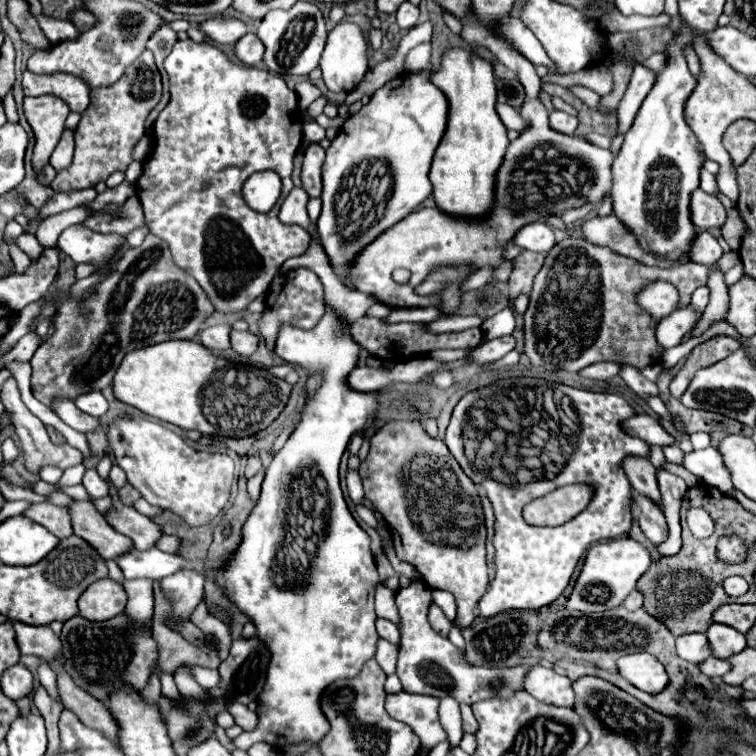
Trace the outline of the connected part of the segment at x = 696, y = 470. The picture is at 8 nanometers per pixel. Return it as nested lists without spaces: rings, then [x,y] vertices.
[[[713,446],[703,448],[703,450],[687,452],[683,456],[683,466],[689,472],[693,472],[695,476],[699,476],[703,482],[719,488],[723,494],[727,494],[729,490],[733,490],[729,472],[723,466],[723,460],[721,460],[719,452]]]

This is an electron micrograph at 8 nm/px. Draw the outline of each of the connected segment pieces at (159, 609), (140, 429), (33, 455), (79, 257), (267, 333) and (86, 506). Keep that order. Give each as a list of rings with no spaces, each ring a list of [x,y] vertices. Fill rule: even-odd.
[[[160,580],[153,582],[154,590],[154,615],[152,623],[153,640],[159,648],[159,666],[165,672],[175,672],[183,664],[197,664],[207,668],[217,668],[221,664],[221,658],[217,650],[211,650],[209,646],[193,646],[189,644],[181,634],[167,628],[163,621],[171,612],[171,602],[162,593]]]
[[[117,418],[109,428],[109,444],[129,484],[151,506],[171,510],[189,526],[205,526],[225,508],[235,478],[227,454],[195,450],[175,432],[143,418]]]
[[[7,378],[7,382],[3,384],[3,388],[1,388],[1,402],[3,402],[5,410],[11,414],[11,424],[13,424],[13,428],[15,428],[17,438],[21,440],[21,444],[19,444],[21,456],[25,458],[25,466],[27,466],[27,470],[29,470],[31,474],[39,474],[41,468],[45,468],[45,466],[69,468],[69,466],[81,464],[81,452],[79,452],[79,450],[71,448],[69,444],[65,444],[63,448],[59,448],[59,446],[55,446],[55,444],[49,440],[43,422],[41,422],[37,416],[33,416],[33,414],[29,412],[29,408],[23,404],[15,378]]]
[[[77,224],[63,230],[57,244],[77,264],[93,262],[99,268],[117,252],[119,246],[125,244],[125,238],[117,234],[95,234],[83,224]]]
[[[297,268],[297,270],[291,270],[287,274],[275,276],[275,280],[269,286],[267,298],[265,298],[265,310],[261,312],[261,318],[259,318],[257,324],[259,324],[259,332],[265,340],[267,350],[273,350],[281,326],[289,324],[289,326],[295,326],[295,328],[301,328],[301,330],[309,330],[319,322],[321,316],[323,316],[323,286],[321,286],[321,280],[317,278],[315,272],[311,272],[307,268]]]
[[[75,500],[69,506],[73,532],[87,540],[105,560],[117,560],[119,556],[133,550],[131,538],[123,536],[101,516],[91,502]]]

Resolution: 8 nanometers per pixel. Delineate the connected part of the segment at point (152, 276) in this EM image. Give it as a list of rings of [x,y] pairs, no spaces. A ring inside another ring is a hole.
[[[153,234],[145,236],[143,246],[129,248],[125,252],[125,258],[117,262],[115,272],[109,278],[105,278],[93,288],[87,288],[77,298],[71,294],[71,290],[59,288],[51,294],[51,302],[57,310],[53,318],[55,332],[37,348],[37,352],[31,358],[31,390],[41,404],[53,404],[59,398],[73,400],[75,396],[91,390],[105,390],[113,382],[113,374],[127,352],[139,346],[143,348],[175,338],[191,340],[201,330],[201,324],[215,312],[215,308],[211,306],[195,278],[173,264],[167,244]],[[83,308],[89,310],[87,316],[83,316]]]

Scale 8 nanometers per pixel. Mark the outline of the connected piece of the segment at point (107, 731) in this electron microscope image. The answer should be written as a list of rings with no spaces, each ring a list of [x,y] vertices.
[[[65,672],[57,676],[57,684],[59,684],[59,694],[63,700],[63,706],[67,710],[75,712],[75,716],[79,716],[79,720],[83,720],[83,724],[103,732],[103,736],[117,742],[119,724],[103,702],[89,696],[83,688],[75,686],[73,680]]]

